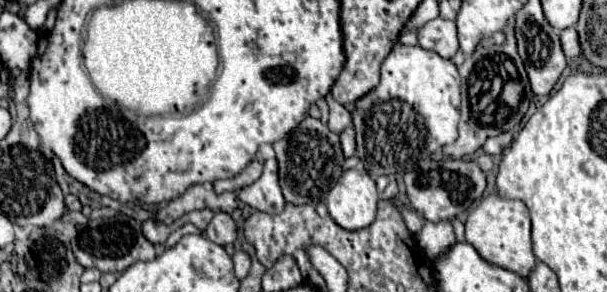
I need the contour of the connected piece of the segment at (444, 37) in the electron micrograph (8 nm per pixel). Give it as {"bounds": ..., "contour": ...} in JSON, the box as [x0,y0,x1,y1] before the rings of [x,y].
{"bounds":[418,18,458,58],"contour":[[[434,18],[426,22],[422,28],[418,28],[418,44],[426,50],[438,52],[442,58],[452,58],[458,50],[458,38],[456,38],[456,24],[452,20]]]}

